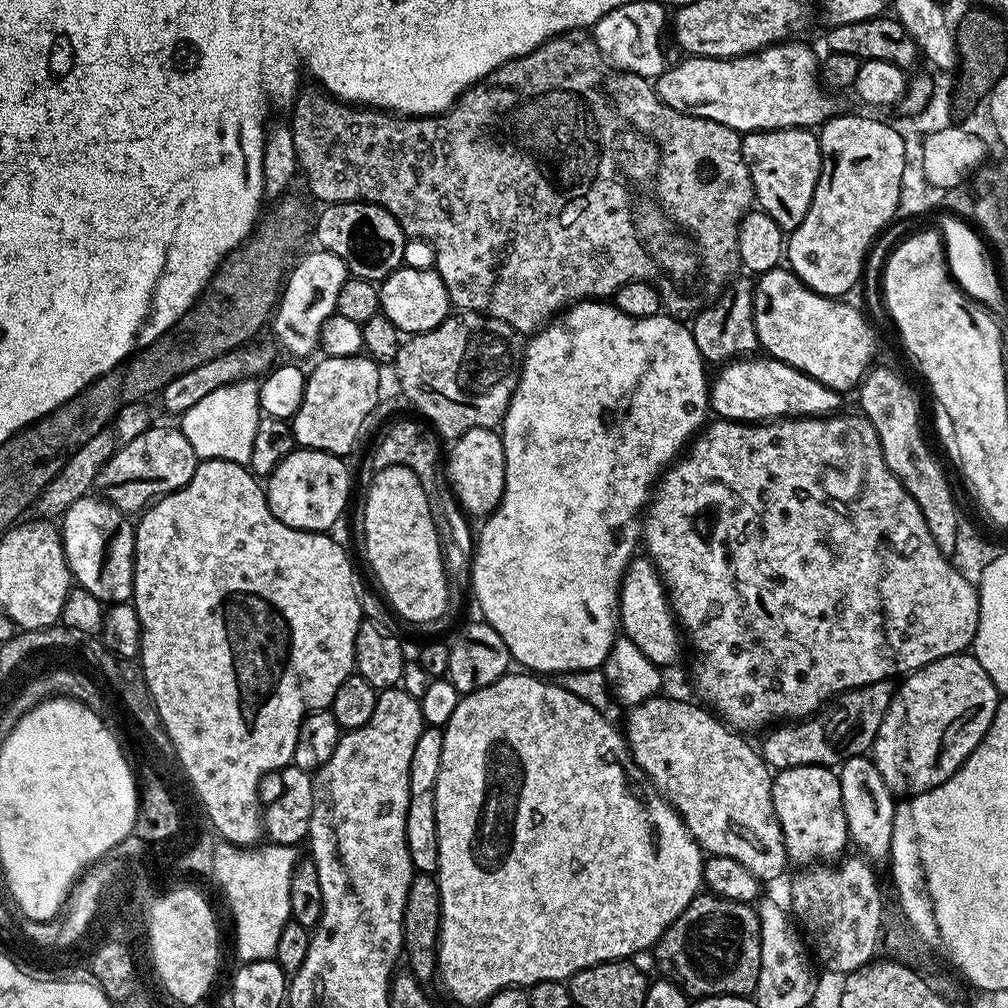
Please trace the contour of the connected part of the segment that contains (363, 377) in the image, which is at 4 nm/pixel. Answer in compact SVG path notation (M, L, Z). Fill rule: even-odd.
M366 354L334 358L324 356L313 366L312 372L307 373L304 382L304 397L302 406L298 406L295 416L290 423L294 430L294 438L301 448L313 448L315 452L328 452L331 456L347 457L347 452L356 444L368 415L376 408L380 400L380 372L381 365L370 359Z

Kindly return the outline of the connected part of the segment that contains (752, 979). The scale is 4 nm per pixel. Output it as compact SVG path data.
M711 894L695 896L654 946L659 975L673 980L690 998L751 997L758 982L759 934L753 905Z

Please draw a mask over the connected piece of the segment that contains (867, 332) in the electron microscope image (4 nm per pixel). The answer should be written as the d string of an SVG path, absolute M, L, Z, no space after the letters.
M781 266L769 272L759 273L752 294L752 317L756 323L756 333L760 348L771 359L781 360L805 372L810 378L822 382L835 392L847 394L864 379L869 368L873 367L876 356L876 332L868 325L865 313L843 303L840 298L820 296L812 292L787 267Z

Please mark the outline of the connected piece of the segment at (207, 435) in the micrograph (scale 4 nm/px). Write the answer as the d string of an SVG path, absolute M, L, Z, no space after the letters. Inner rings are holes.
M243 378L206 394L179 417L180 433L194 446L200 460L225 460L247 466L256 448L261 418L260 386L255 379Z

